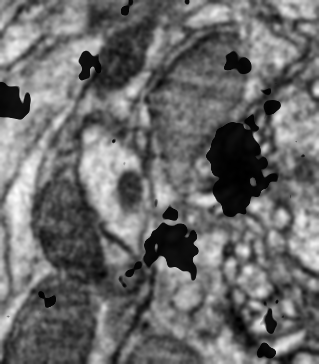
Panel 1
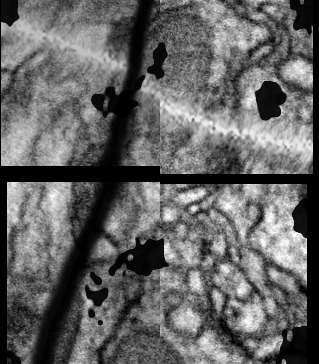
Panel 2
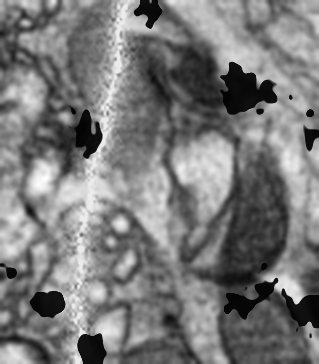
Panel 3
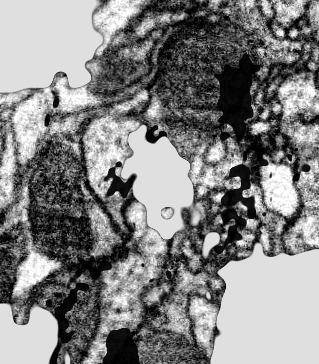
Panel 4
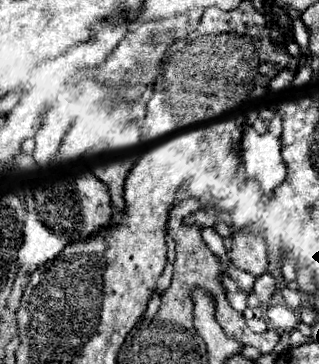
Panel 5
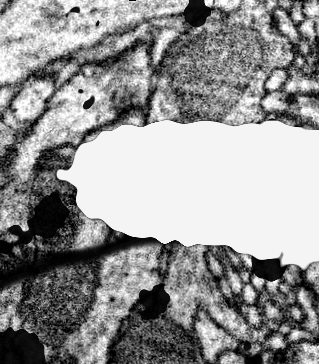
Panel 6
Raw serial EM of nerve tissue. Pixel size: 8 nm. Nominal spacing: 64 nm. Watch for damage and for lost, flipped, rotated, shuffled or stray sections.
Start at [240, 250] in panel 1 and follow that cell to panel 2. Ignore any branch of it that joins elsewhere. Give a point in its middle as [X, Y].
[219, 245]

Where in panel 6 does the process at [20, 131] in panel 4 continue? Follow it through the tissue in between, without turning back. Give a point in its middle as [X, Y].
[27, 105]

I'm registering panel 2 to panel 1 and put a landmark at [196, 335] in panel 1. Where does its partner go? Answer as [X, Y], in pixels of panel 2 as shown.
[175, 334]

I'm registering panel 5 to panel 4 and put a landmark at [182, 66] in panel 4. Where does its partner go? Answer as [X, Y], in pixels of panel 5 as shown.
[181, 78]

